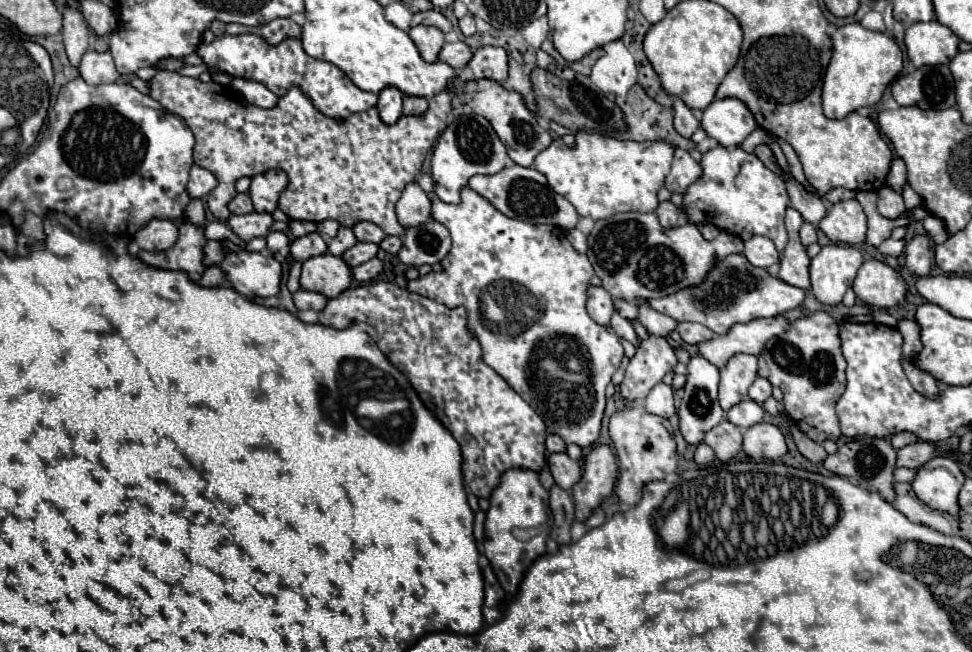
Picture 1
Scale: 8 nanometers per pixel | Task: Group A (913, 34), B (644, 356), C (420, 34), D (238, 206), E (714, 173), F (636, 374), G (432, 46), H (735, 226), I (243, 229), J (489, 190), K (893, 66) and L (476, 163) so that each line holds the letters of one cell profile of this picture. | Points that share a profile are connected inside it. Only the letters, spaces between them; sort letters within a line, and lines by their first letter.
A
B F
C G
D
E H
I
J
K
L

